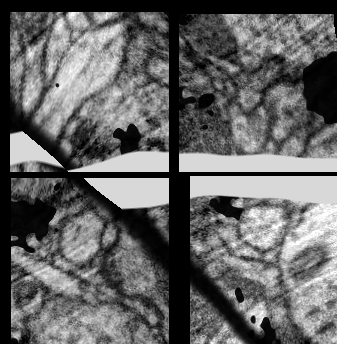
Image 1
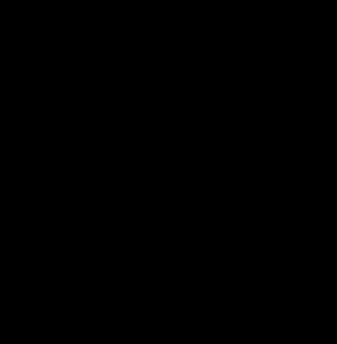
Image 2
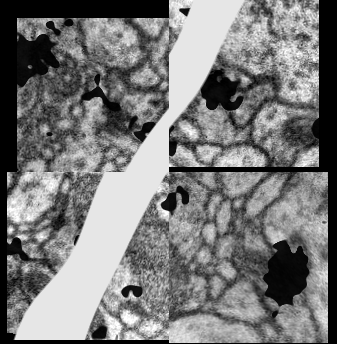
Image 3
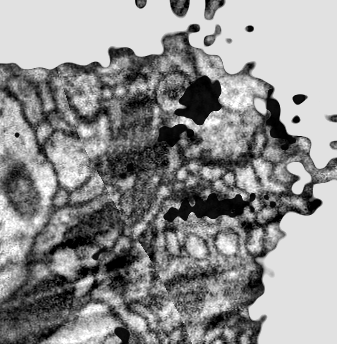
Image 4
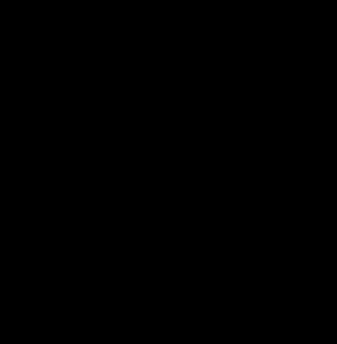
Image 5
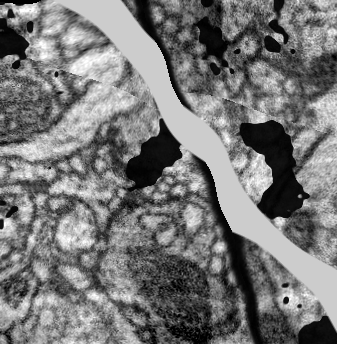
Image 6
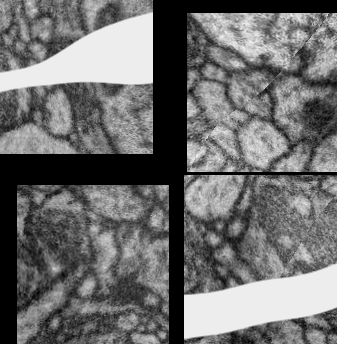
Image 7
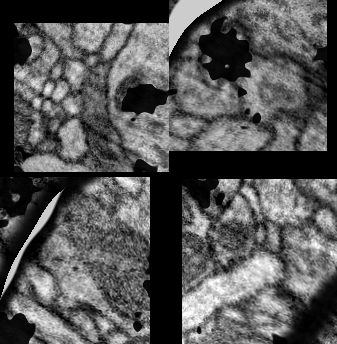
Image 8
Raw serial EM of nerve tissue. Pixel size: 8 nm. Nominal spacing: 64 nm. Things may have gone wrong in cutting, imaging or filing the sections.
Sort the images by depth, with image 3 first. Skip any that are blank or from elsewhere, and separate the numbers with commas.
3, 7, 8, 6, 1, 4

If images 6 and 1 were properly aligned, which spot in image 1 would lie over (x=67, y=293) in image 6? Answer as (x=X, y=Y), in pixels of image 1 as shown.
(x=77, y=289)

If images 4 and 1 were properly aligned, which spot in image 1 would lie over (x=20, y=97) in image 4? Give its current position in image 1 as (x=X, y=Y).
(x=304, y=131)

